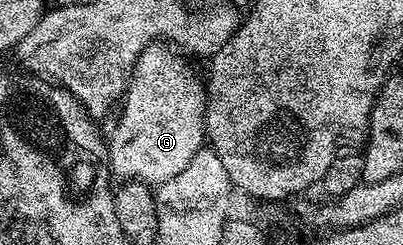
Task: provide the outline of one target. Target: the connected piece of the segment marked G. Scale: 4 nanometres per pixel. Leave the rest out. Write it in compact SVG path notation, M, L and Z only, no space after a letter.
M155 44L150 46L140 57L136 60L134 65L134 74L130 78L130 86L125 92L124 101L121 103L120 111L122 115L118 118L118 123L114 126L114 131L108 134L108 153L110 155L110 172L115 179L118 180L133 180L135 182L144 182L151 187L157 188L162 183L172 180L172 176L176 176L180 172L184 172L184 168L188 168L188 164L192 160L192 156L196 156L198 150L203 149L204 143L207 141L206 137L206 87L203 79L197 78L194 75L194 70L186 62L187 59L183 57L177 49L171 48L166 44Z

